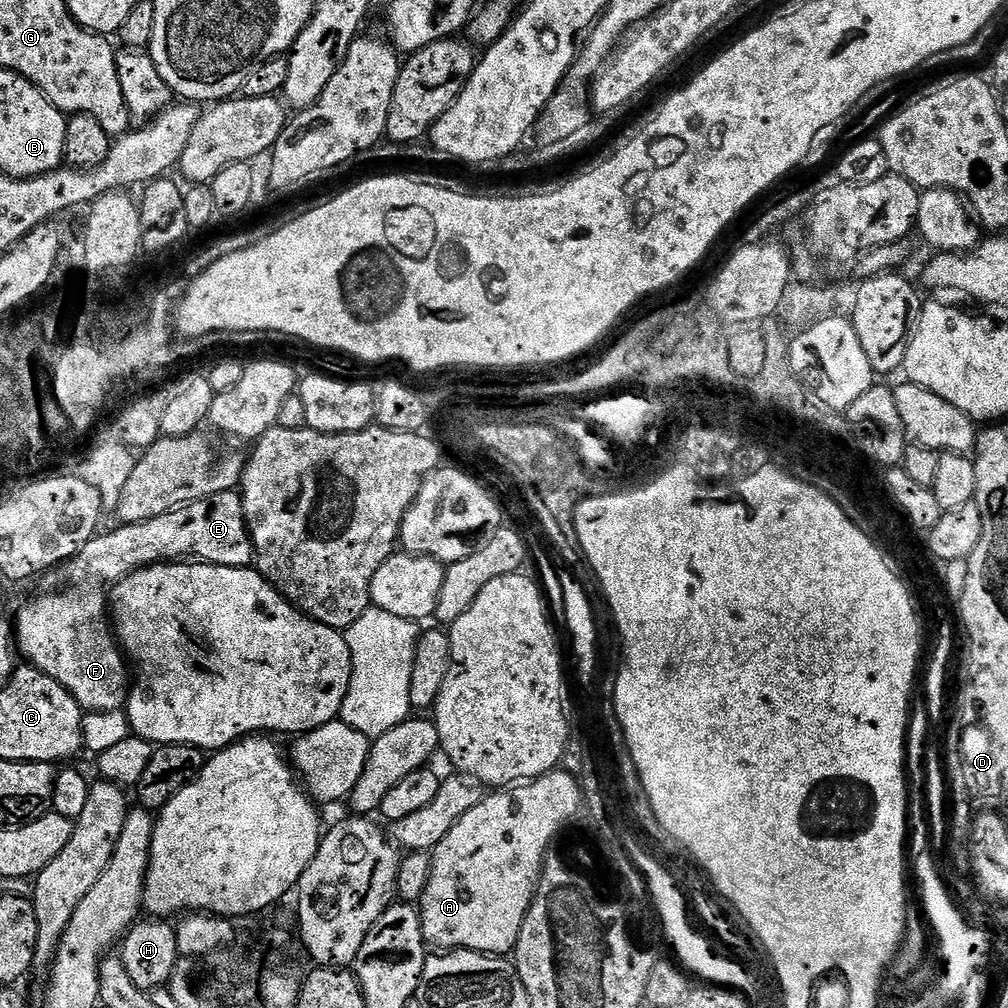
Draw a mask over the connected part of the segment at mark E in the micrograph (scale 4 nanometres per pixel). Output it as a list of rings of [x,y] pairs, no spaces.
[[[236,490],[207,496],[206,499],[196,500],[193,504],[184,504],[172,512],[162,514],[158,518],[150,518],[146,522],[121,523],[119,527],[113,532],[101,531],[93,536],[90,542],[86,542],[83,550],[71,561],[70,567],[74,575],[85,576],[88,580],[105,580],[105,585],[111,586],[138,568],[148,568],[161,562],[203,562],[231,568],[247,568],[254,560],[252,537],[248,534],[244,507],[239,491]]]

